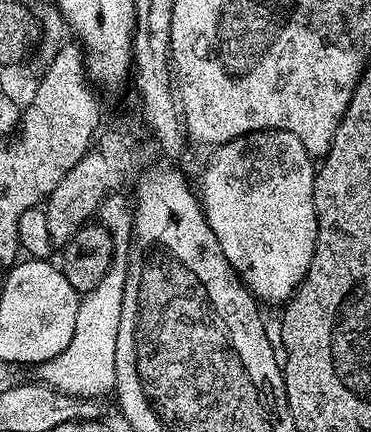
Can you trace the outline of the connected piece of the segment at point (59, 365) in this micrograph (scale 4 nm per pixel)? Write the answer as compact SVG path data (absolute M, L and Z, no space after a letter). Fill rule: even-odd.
M109 271L93 290L83 294L78 307L78 319L74 319L74 339L70 339L70 347L62 351L62 355L54 355L54 359L44 361L38 367L39 380L59 393L71 397L103 398L103 393L111 394L116 387L116 368L114 367L114 351L118 347L118 323L122 315L122 291L126 287L126 272Z

